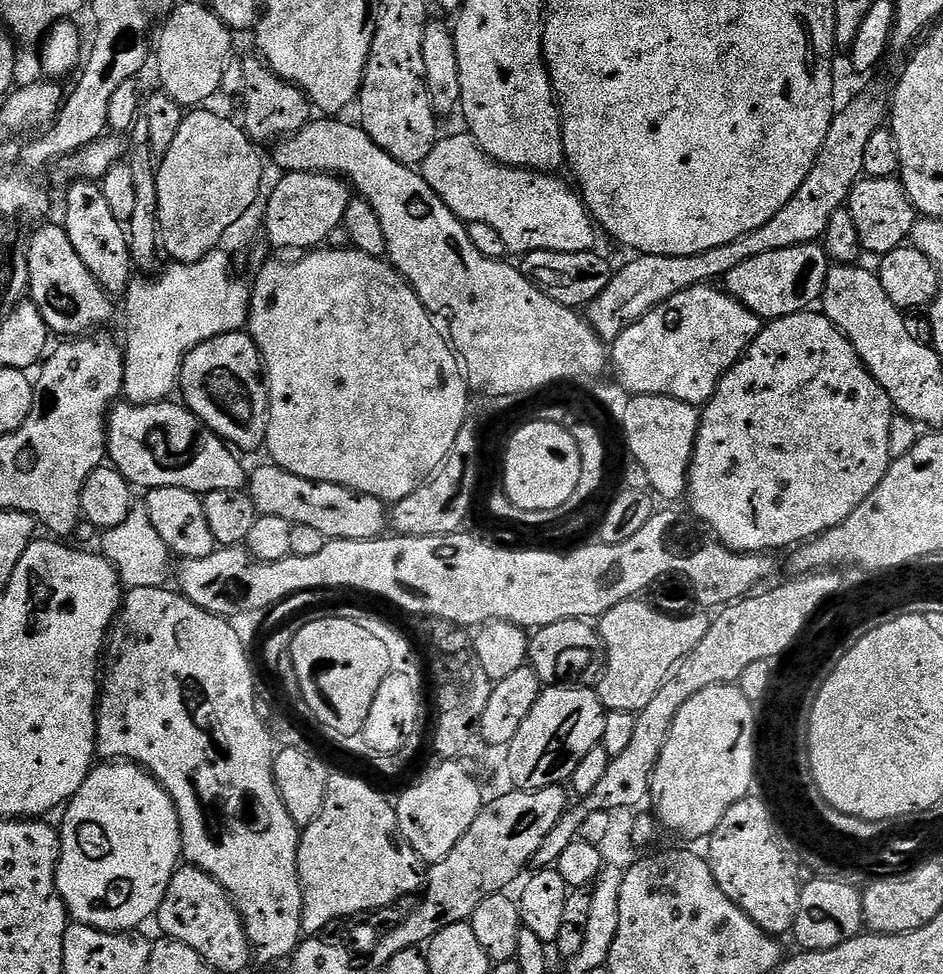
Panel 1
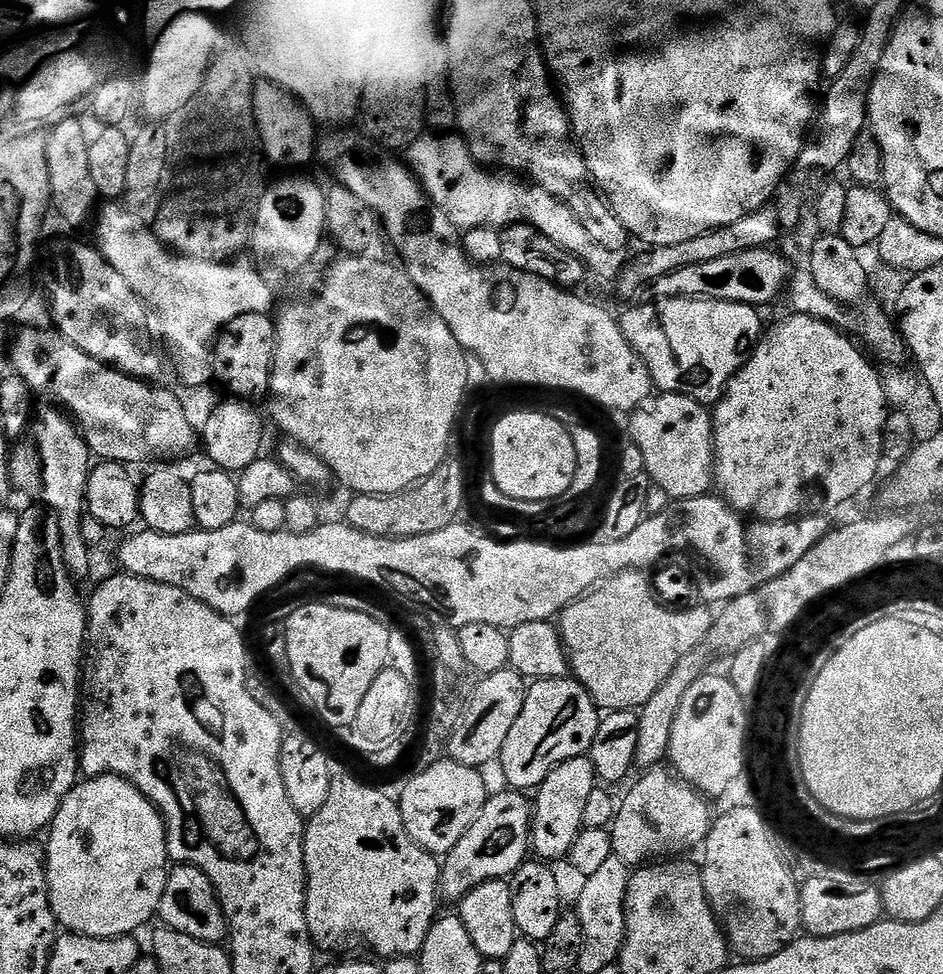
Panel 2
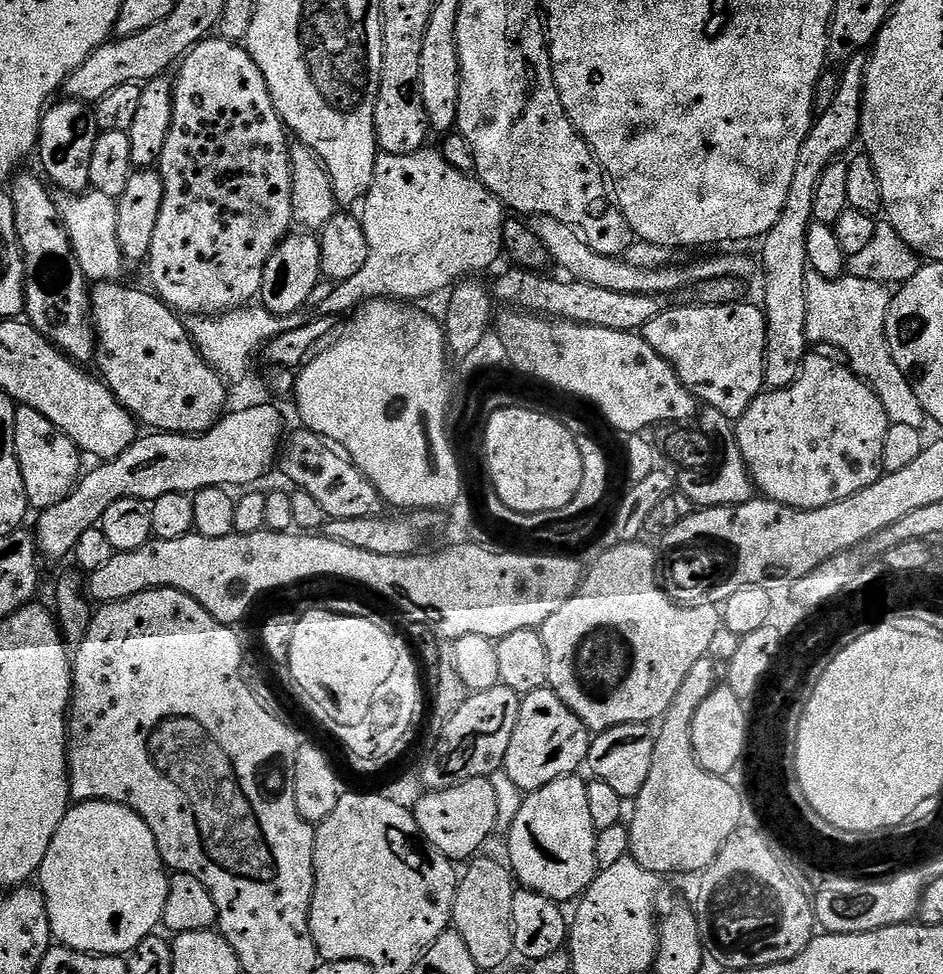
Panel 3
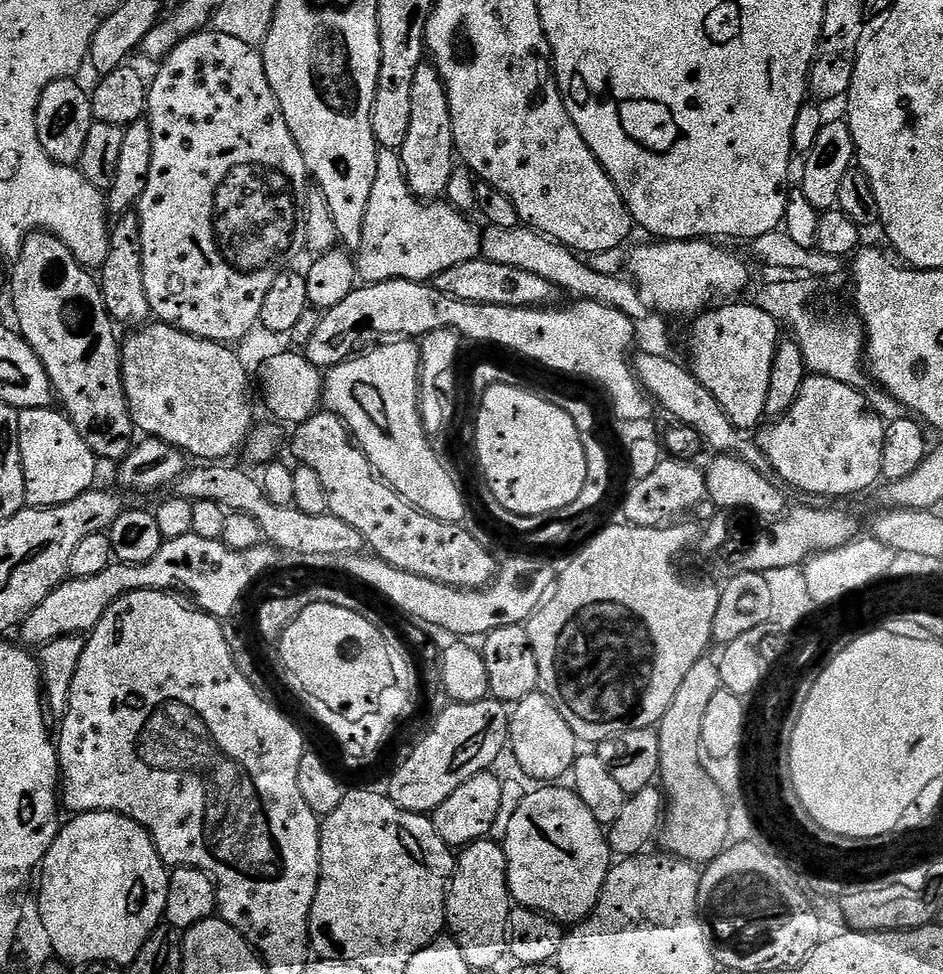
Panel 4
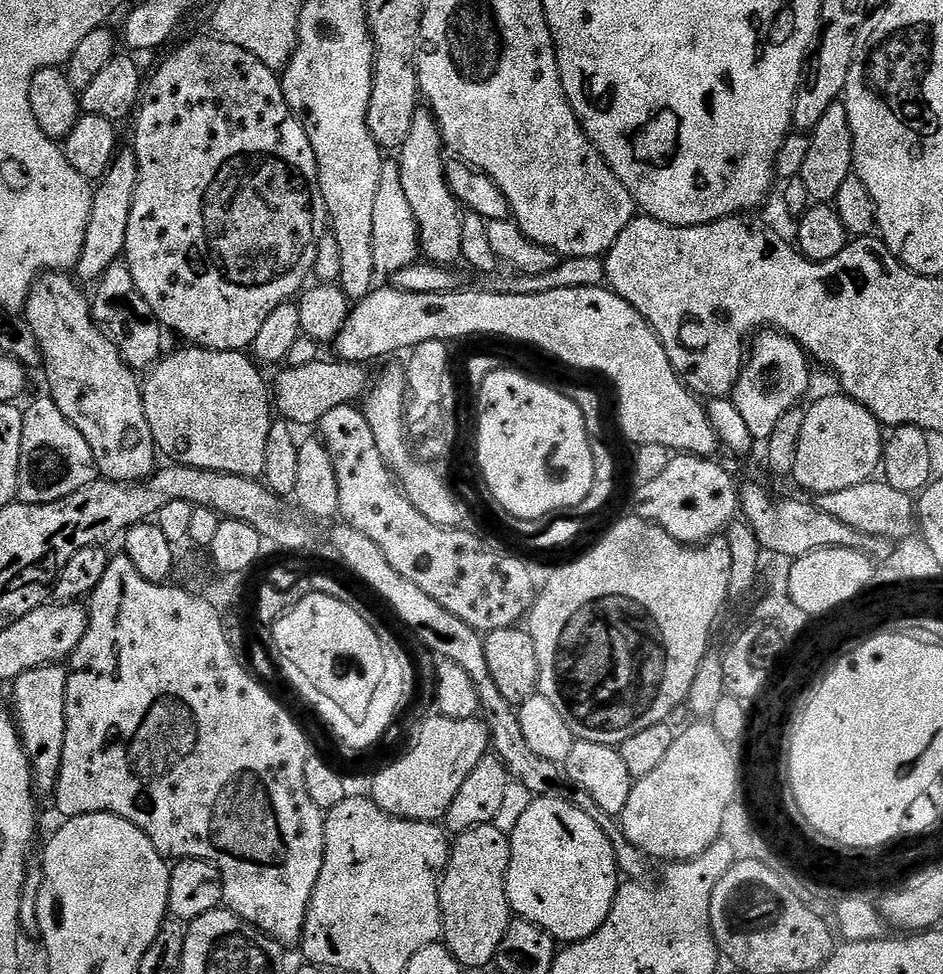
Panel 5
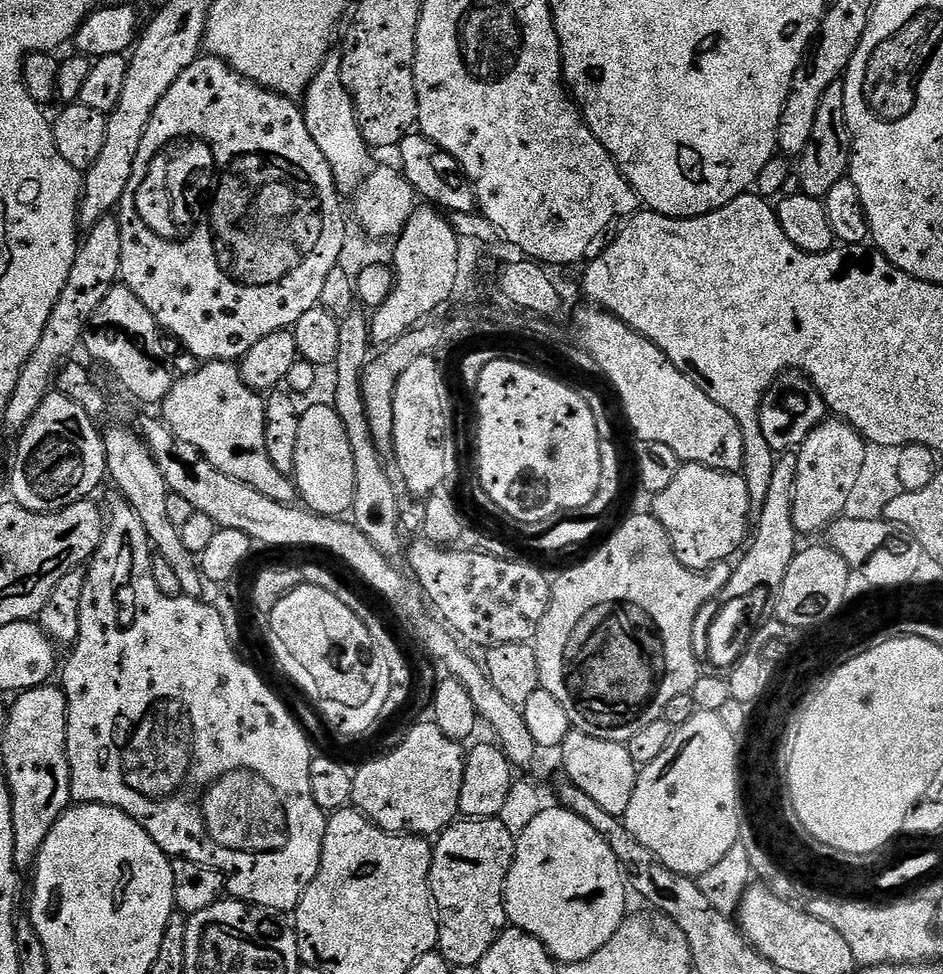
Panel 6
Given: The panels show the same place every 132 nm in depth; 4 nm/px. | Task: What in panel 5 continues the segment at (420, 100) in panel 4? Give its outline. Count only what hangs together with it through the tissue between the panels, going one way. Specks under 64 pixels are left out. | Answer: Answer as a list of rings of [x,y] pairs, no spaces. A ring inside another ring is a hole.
[[[417,107],[414,122],[410,122],[410,134],[398,149],[400,181],[410,202],[410,210],[420,231],[420,251],[425,261],[445,266],[455,265],[461,259],[462,250],[462,206],[450,190],[444,173],[446,145],[436,125],[436,117],[427,107]]]

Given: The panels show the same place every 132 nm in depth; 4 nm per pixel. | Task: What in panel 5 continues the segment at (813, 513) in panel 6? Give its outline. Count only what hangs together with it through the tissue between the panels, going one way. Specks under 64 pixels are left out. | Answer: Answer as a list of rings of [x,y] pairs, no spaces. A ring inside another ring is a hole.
[[[843,394],[822,397],[804,412],[791,479],[816,496],[834,494],[871,481],[881,467],[884,453],[886,436],[880,432],[883,432],[882,425],[866,406]]]

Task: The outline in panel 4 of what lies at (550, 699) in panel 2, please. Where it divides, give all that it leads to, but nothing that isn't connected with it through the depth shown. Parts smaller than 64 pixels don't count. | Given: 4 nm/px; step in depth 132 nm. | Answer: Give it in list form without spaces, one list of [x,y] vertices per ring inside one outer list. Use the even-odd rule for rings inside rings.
[[[531,692],[526,698],[515,701],[510,712],[508,725],[510,752],[516,764],[536,782],[556,782],[559,776],[567,777],[571,773],[578,755],[578,741],[570,730],[566,718],[548,701],[543,692]]]

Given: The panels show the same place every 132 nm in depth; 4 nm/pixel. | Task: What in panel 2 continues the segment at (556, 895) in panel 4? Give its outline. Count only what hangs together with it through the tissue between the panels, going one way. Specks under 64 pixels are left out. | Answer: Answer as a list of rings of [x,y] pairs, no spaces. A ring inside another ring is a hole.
[[[579,756],[562,766],[558,766],[541,782],[534,796],[534,815],[530,837],[531,851],[541,861],[563,861],[568,856],[584,828],[582,814],[586,802],[597,787],[598,781],[594,762],[588,756]]]

